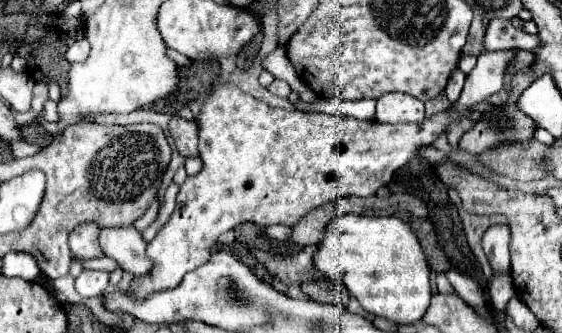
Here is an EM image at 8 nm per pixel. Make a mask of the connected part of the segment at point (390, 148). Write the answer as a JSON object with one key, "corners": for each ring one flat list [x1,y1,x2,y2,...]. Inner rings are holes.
{"corners":[[482,52,474,70,466,76,456,106,416,124,380,124,300,110,288,112,244,94,230,82,220,82,198,116,204,168,180,186,174,214,148,244,146,252,154,262,150,276,134,278,128,290,134,296,148,296,154,290,178,286,186,272,210,258,210,248,220,234,244,222,292,226,318,204,344,196,374,196,400,166,418,156,424,146,430,146,454,118,470,114,476,104,500,92,512,58,512,52]]}

